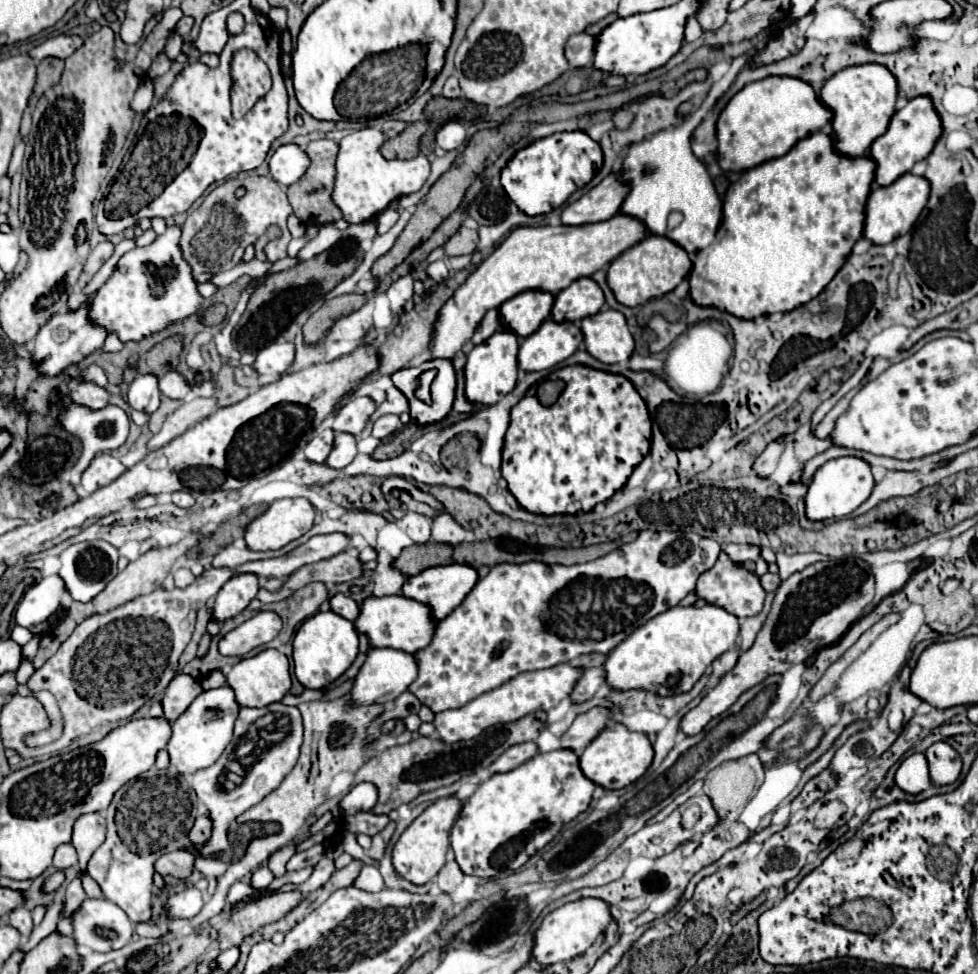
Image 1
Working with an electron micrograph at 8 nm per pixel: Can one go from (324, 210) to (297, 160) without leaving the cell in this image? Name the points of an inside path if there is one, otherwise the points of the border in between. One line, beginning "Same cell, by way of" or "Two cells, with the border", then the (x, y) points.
Two cells, with the border (285, 188), (299, 181), (306, 174), (311, 161), (305, 148)

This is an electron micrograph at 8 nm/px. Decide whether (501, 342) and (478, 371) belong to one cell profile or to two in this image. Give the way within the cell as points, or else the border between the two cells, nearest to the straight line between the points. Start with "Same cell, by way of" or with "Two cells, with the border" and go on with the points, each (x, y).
Same cell, by way of (497, 362)

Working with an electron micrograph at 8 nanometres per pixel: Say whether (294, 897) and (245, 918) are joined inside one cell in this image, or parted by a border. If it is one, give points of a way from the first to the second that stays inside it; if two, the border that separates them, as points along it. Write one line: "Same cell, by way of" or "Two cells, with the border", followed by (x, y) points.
Same cell, by way of (269, 910)

